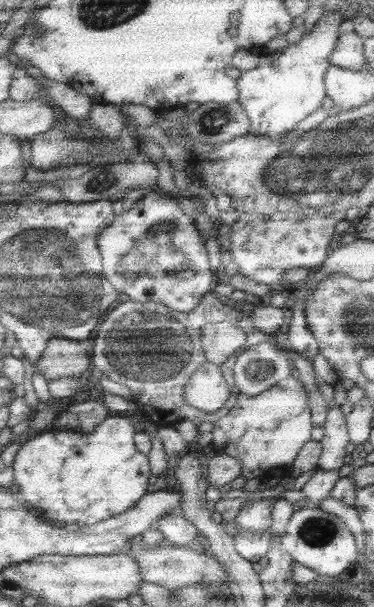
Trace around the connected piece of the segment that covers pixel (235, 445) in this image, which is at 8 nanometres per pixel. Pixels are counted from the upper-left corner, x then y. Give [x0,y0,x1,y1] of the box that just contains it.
[212,376,314,481]

